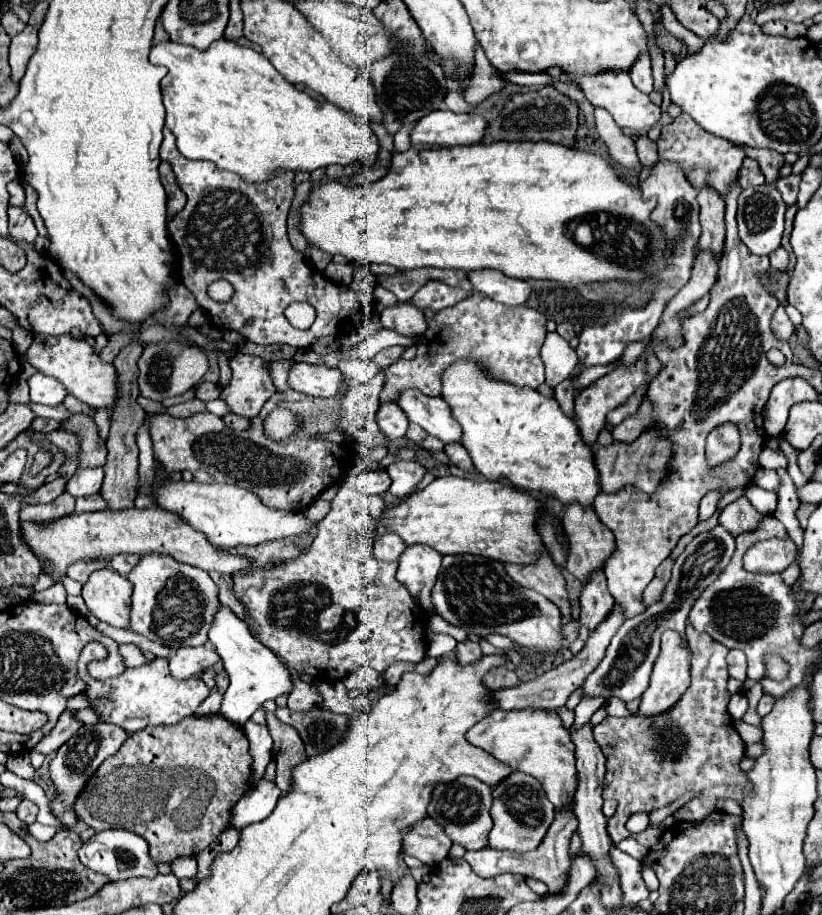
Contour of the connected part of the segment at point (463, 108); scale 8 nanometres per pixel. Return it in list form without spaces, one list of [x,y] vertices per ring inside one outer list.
[[[455,90],[447,92],[447,96],[445,96],[445,104],[447,104],[447,108],[449,108],[451,112],[471,112],[471,110],[473,110],[473,106],[467,104],[467,102],[463,100],[461,92],[455,92]]]

